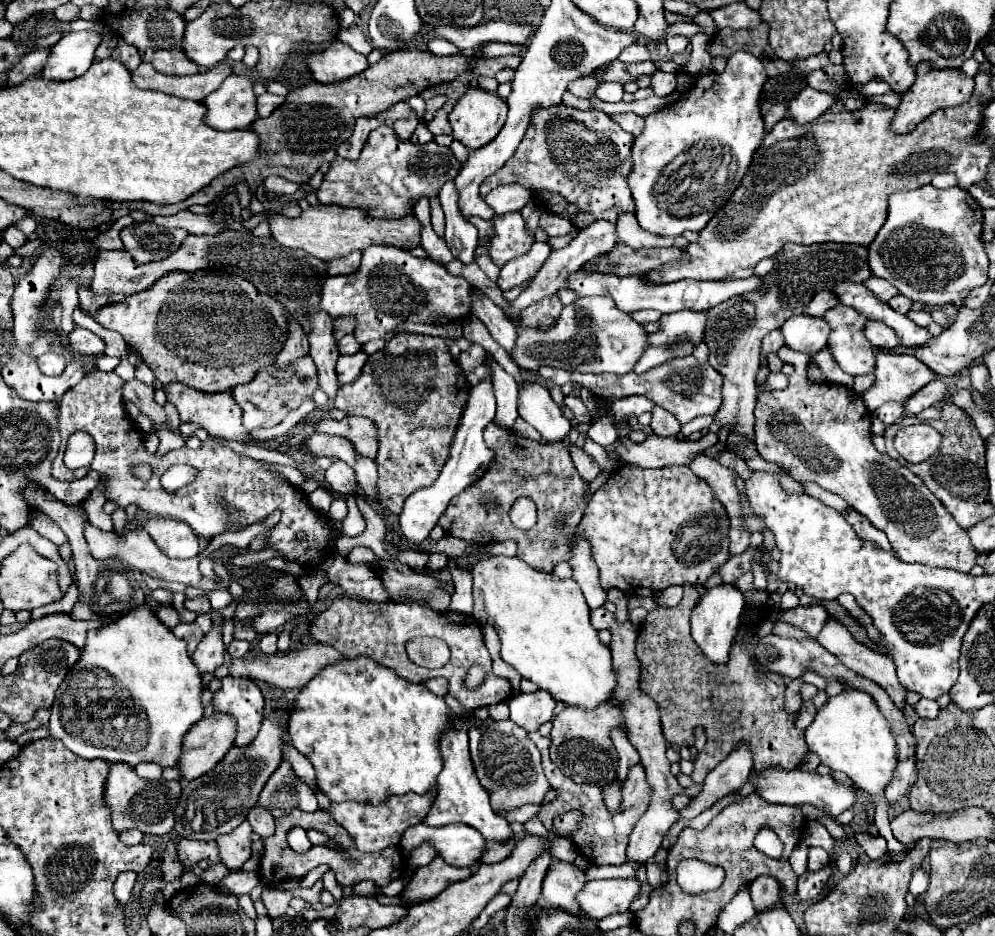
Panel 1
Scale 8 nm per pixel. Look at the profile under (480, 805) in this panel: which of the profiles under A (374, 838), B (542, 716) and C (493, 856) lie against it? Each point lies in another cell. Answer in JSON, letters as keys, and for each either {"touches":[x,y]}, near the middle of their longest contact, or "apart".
{"A":{"touches":[432,804]},"B":"apart","C":{"touches":[500,842]}}

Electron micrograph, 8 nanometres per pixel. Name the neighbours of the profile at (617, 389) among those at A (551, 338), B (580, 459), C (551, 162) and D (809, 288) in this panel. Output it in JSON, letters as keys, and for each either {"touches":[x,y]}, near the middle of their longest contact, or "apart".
{"A":{"touches":[584,372]},"B":"apart","C":"apart","D":{"touches":[721,385]}}

